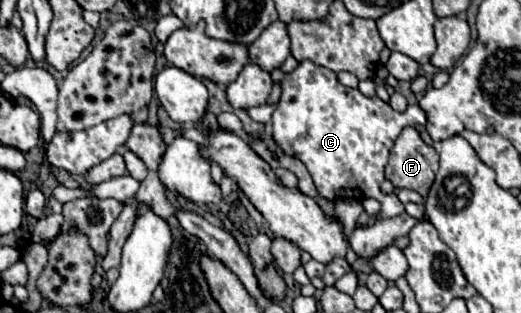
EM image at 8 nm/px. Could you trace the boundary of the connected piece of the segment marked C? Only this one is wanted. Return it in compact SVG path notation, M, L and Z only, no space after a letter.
M304 60L298 64L296 70L292 70L290 74L284 74L284 78L280 80L280 86L282 86L282 96L272 114L272 138L284 150L284 154L296 156L304 162L310 176L314 178L318 192L328 200L336 200L338 192L340 192L340 198L372 196L380 202L382 208L379 216L384 220L402 214L404 204L396 196L382 194L380 182L384 180L384 168L388 164L388 154L394 140L398 138L404 126L412 126L412 122L408 120L408 110L404 114L394 112L390 104L382 102L378 96L366 98L360 90L342 86L332 70L318 66L312 60Z

